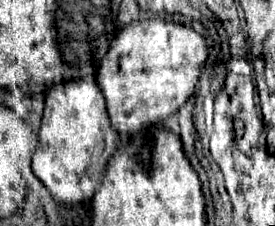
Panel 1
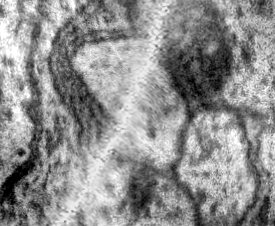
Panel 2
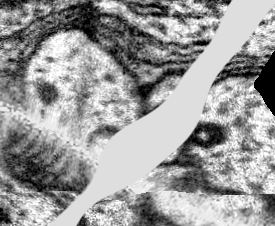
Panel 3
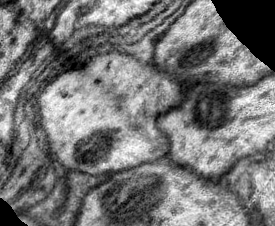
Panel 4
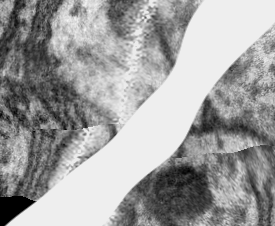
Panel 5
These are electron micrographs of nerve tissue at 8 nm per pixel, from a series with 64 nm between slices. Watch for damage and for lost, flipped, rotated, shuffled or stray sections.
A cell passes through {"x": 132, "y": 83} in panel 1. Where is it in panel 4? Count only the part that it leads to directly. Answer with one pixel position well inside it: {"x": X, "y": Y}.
{"x": 101, "y": 114}

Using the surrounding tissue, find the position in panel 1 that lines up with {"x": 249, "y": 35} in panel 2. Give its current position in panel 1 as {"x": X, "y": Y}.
{"x": 33, "y": 18}

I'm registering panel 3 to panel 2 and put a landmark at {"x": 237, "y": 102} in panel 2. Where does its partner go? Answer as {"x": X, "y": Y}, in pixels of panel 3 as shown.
{"x": 134, "y": 212}

